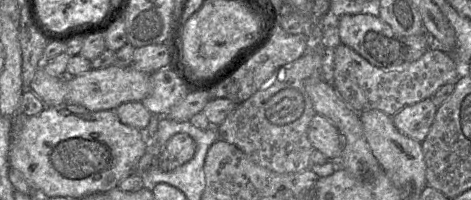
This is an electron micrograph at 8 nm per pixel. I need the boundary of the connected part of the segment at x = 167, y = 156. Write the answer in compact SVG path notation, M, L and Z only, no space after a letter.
M187 133L173 135L157 157L157 167L169 172L190 161L196 153L196 142Z

